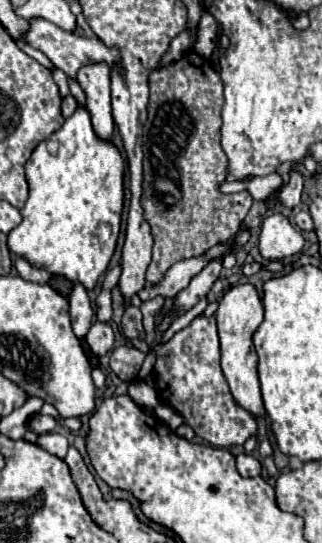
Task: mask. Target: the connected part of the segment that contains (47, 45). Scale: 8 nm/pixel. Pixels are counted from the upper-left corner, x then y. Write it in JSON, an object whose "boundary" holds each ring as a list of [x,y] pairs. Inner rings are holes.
{"boundary":[[[30,19],[30,27],[32,31],[28,31],[28,43],[34,49],[40,49],[42,53],[46,53],[46,57],[58,67],[62,69],[70,79],[76,81],[76,73],[92,63],[106,63],[110,69],[120,61],[120,49],[118,47],[106,47],[100,39],[86,39],[68,31],[60,31],[60,27],[56,27],[54,23],[48,23],[44,19]]]}

